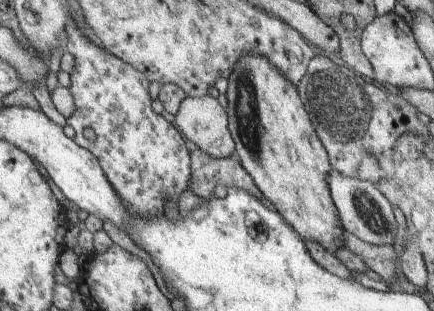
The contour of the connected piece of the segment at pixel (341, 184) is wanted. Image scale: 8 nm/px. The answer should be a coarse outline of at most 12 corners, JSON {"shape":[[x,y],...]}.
{"shape":[[332,169],[328,183],[346,232],[395,243],[393,207],[378,185]]}

